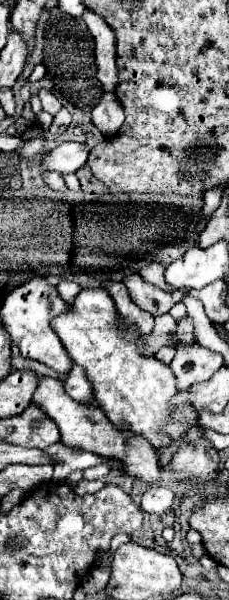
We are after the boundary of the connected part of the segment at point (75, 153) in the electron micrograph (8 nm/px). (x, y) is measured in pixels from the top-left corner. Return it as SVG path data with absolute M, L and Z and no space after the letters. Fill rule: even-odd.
M71 141L71 143L61 143L49 155L45 155L43 165L49 171L69 175L69 173L77 173L77 169L81 169L87 163L87 157L89 157L89 147Z

